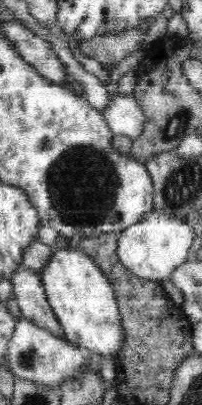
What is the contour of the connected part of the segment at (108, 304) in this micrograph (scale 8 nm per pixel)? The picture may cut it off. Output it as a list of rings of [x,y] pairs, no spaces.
[[[74,244],[63,249],[54,249],[52,259],[42,269],[47,300],[64,329],[66,339],[96,355],[119,356],[124,347],[124,328],[119,314],[119,305],[110,281],[98,265]]]

